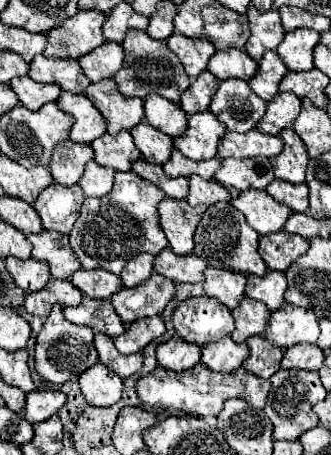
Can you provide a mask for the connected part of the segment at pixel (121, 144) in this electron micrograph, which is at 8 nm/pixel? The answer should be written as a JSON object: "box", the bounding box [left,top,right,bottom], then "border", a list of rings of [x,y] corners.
{"box":[90,132,142,172],"border":[[[120,132],[118,136],[104,134],[104,136],[96,138],[90,146],[94,148],[96,164],[110,166],[110,168],[122,170],[122,172],[132,170],[132,162],[142,158],[140,150],[134,146],[134,138],[130,136],[130,132]]]}

